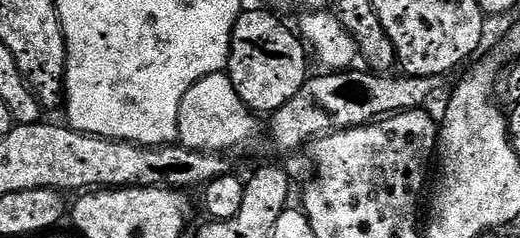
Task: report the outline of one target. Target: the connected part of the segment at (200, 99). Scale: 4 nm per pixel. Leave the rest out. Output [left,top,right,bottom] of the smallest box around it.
[179,73,259,153]

